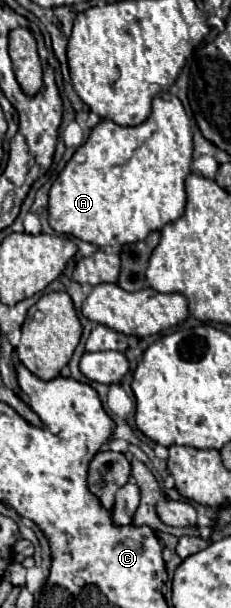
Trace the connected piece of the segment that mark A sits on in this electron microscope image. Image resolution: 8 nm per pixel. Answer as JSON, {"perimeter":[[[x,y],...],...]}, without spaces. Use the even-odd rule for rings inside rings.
{"perimeter":[[[163,91],[153,99],[153,111],[145,123],[137,127],[121,127],[103,119],[93,127],[89,139],[75,151],[71,161],[59,173],[49,191],[49,225],[59,235],[73,235],[95,247],[131,245],[145,241],[153,231],[161,231],[165,223],[179,219],[185,211],[185,177],[191,173],[193,141],[189,143],[189,119],[181,101]]]}

